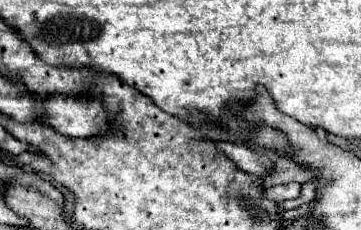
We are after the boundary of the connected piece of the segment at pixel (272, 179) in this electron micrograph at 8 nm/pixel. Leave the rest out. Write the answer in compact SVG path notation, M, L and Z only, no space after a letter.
M277 157L275 159L275 173L267 175L263 181L267 187L273 187L279 183L291 183L291 181L307 183L309 179L317 179L317 177L319 177L317 169L305 167L305 165L297 163L295 159L289 159L289 157Z

